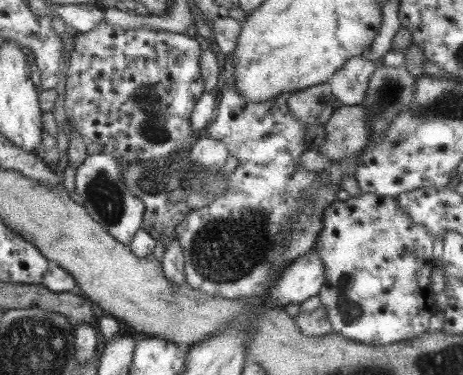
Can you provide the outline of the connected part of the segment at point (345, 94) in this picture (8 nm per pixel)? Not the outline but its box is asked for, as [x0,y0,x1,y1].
[330,56,374,106]

